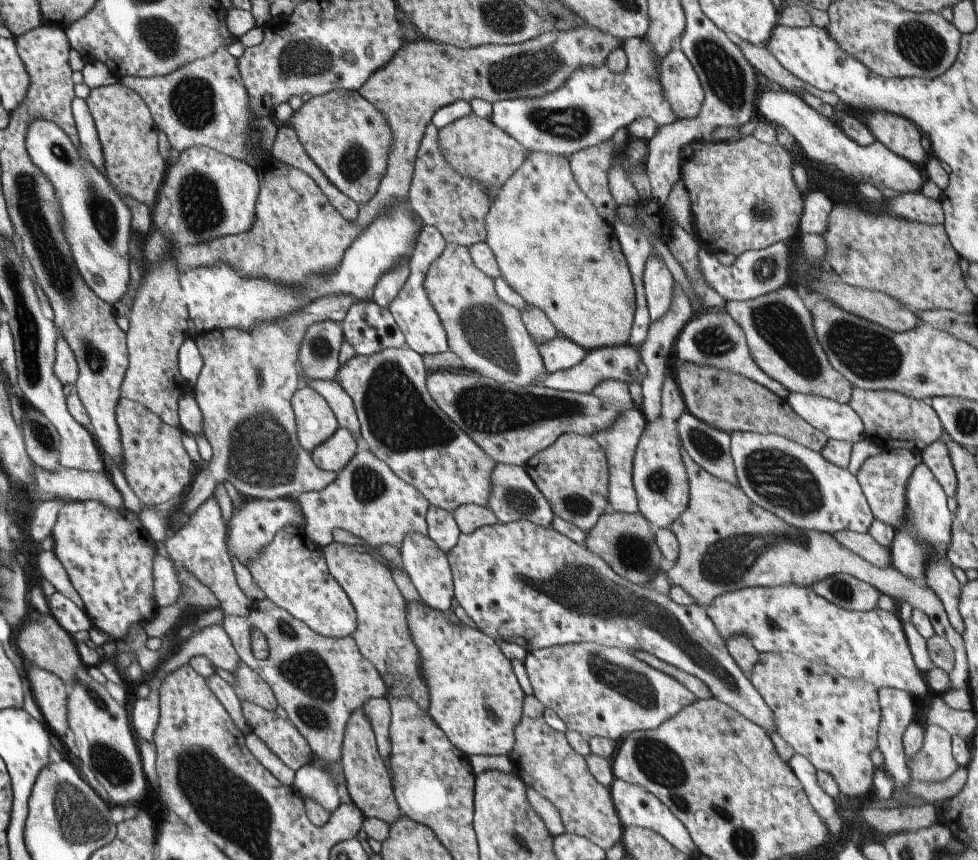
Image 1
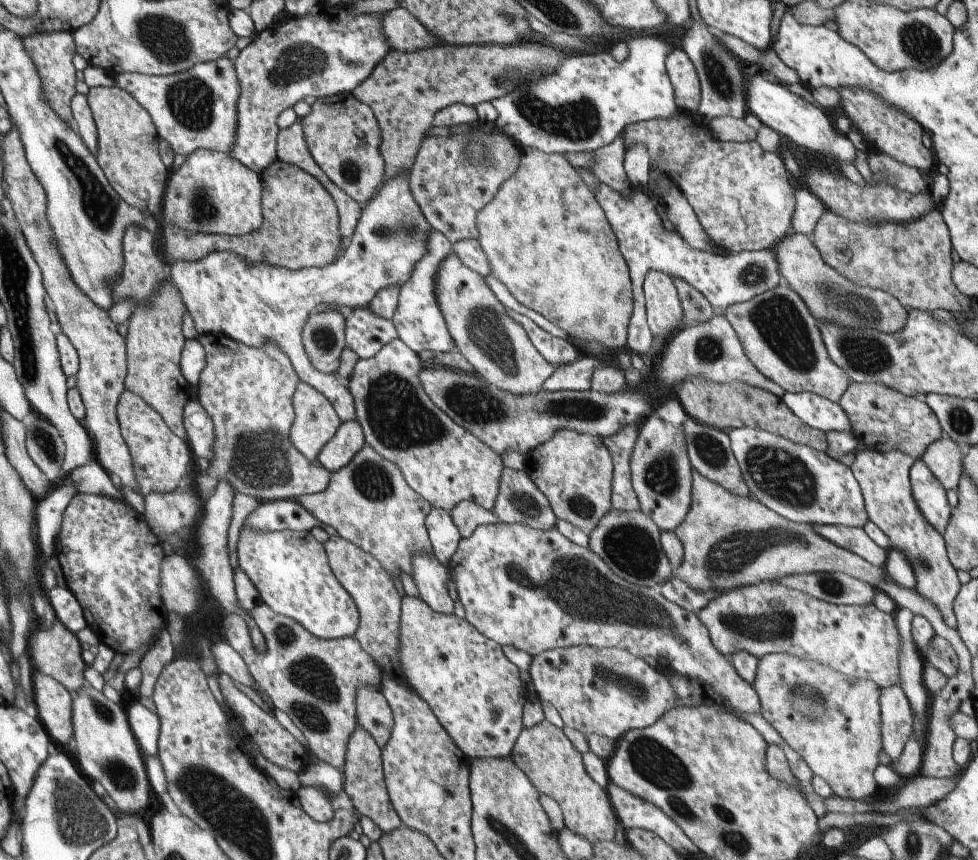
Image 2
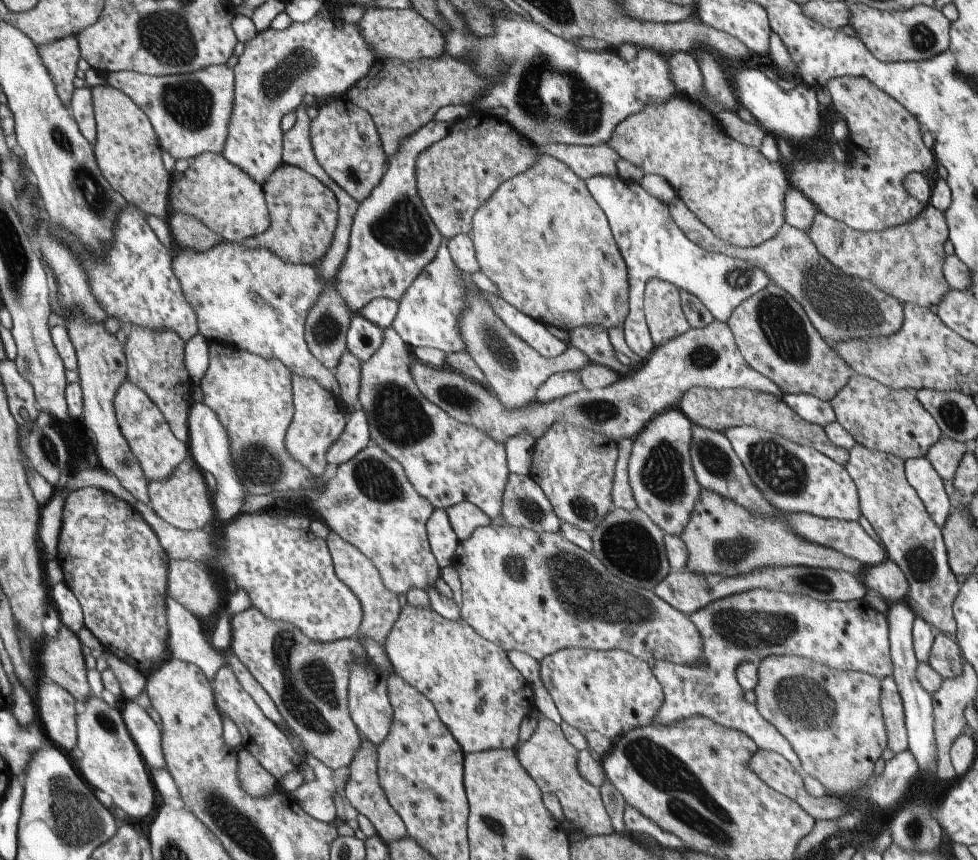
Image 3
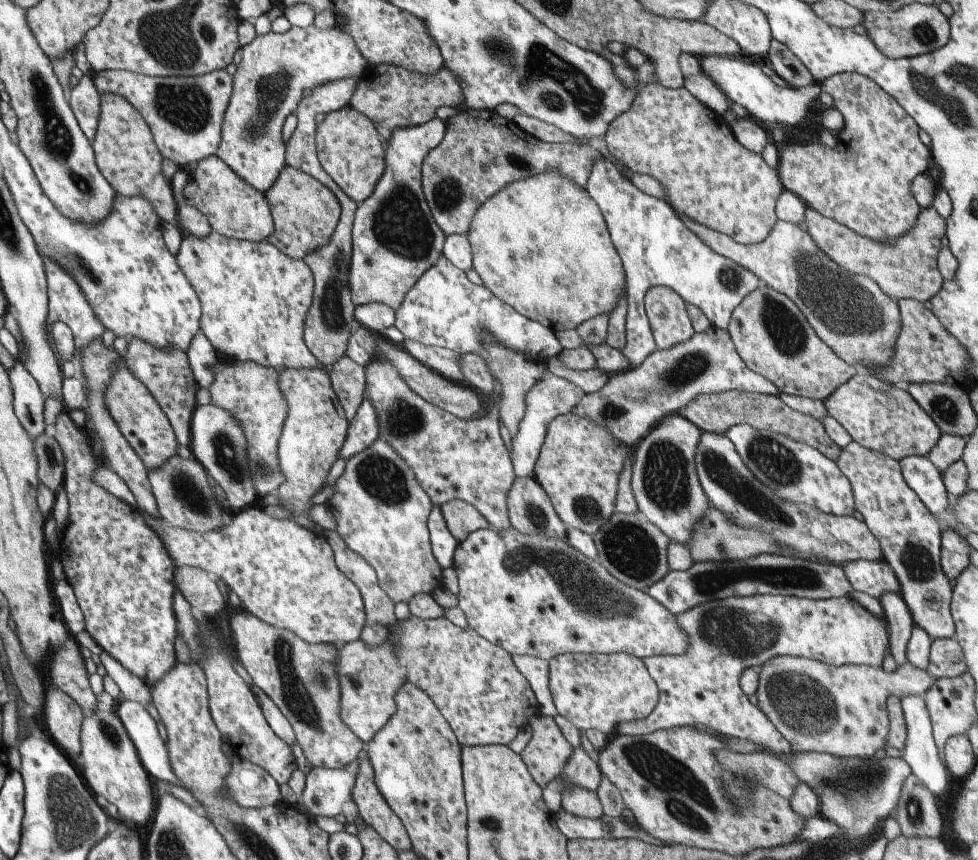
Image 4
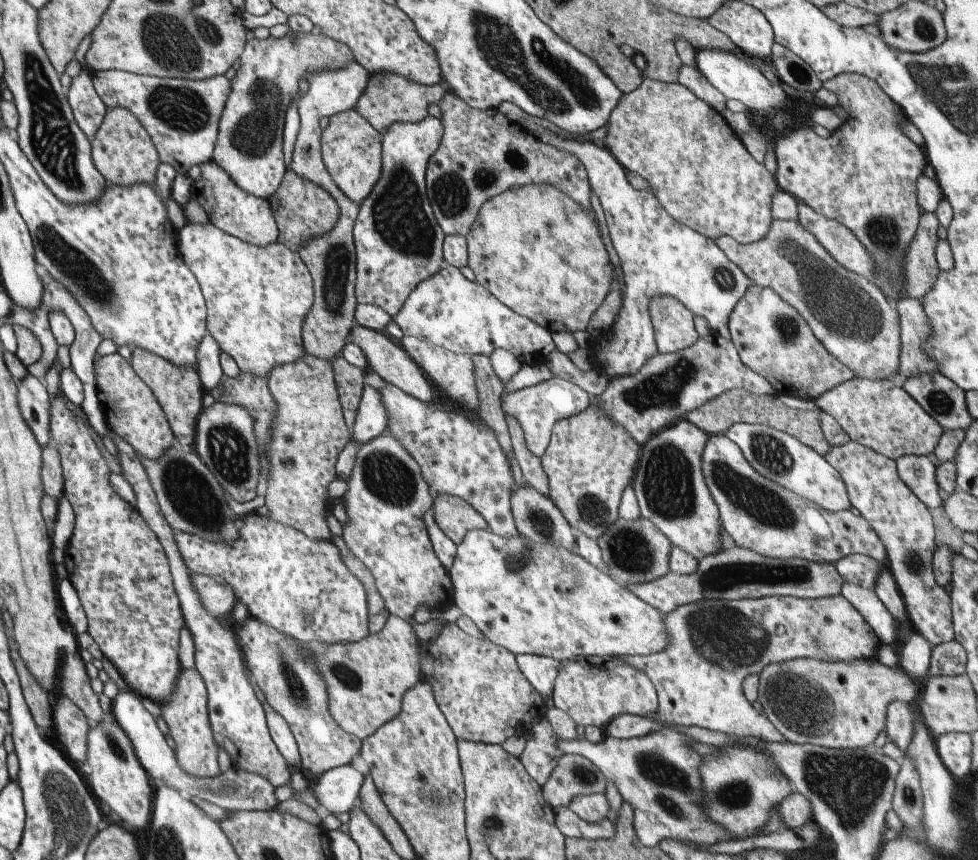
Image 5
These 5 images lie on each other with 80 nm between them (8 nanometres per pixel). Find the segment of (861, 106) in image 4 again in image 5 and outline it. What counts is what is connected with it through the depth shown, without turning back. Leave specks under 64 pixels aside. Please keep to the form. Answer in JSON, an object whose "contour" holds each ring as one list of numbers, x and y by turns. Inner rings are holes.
{"contour":[[841,73,831,77,829,80,823,81,820,84,821,88,825,87,828,91,832,91,837,99,837,104,847,112,848,117,843,120,843,123,831,132,828,138,820,138,813,132,812,129,806,127,800,130,791,132,786,138,778,140,772,148,776,156,777,169,774,173,776,183,786,193,789,193,798,202,805,203,811,210,814,210,817,214,823,215,825,218,836,220,843,226,846,226,857,240,861,241,861,244,865,247,866,253,870,254,870,257,874,260,876,268,876,278,873,280,875,284,880,288,880,291,884,294,885,298,895,303,897,299,900,299,904,295,902,294,902,256,905,254,908,242,911,240,913,233,918,225,918,220,922,212,920,206,916,201,915,183,917,177,922,173,922,170,927,164,927,160,924,156,924,152,920,146,917,146,912,140,909,140,905,133,902,131,902,123,906,120,904,114,900,111,900,107,894,103,884,92,879,88,879,85,866,76,853,73]]}

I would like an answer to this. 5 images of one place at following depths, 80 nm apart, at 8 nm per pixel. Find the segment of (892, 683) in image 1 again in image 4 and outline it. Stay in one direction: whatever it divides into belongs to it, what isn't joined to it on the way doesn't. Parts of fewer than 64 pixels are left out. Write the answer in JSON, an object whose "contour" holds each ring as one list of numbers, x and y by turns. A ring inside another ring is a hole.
{"contour":[[754,594,748,597,715,599,694,606,676,615,678,625,687,633,690,645,682,655,652,656,643,664,658,688,655,708,644,719,619,723,615,734,646,735,659,729,699,725,709,727,727,737,740,738,754,745,774,751,779,757,792,754,788,743,775,730,767,717,747,699,738,683,740,672,746,668,757,669,773,657,805,657,829,666,861,665,881,669,883,656,888,650,888,634,884,622,857,604,853,598,808,599,793,595]]}

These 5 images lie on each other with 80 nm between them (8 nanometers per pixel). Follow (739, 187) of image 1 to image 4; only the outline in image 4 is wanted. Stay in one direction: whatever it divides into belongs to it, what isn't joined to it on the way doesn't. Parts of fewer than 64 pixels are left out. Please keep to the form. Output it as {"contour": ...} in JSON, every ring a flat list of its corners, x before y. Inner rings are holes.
{"contour":[[659,83,644,86,635,95,629,110,609,123,603,140,609,154,619,159,632,173,649,175,663,185,667,190,665,202,669,198,667,204,671,204,674,212,685,214,736,243,754,245,761,242,778,219,774,208,783,188,777,168,769,167,760,154,741,146,722,116,703,106,682,86,676,89,668,89]]}

